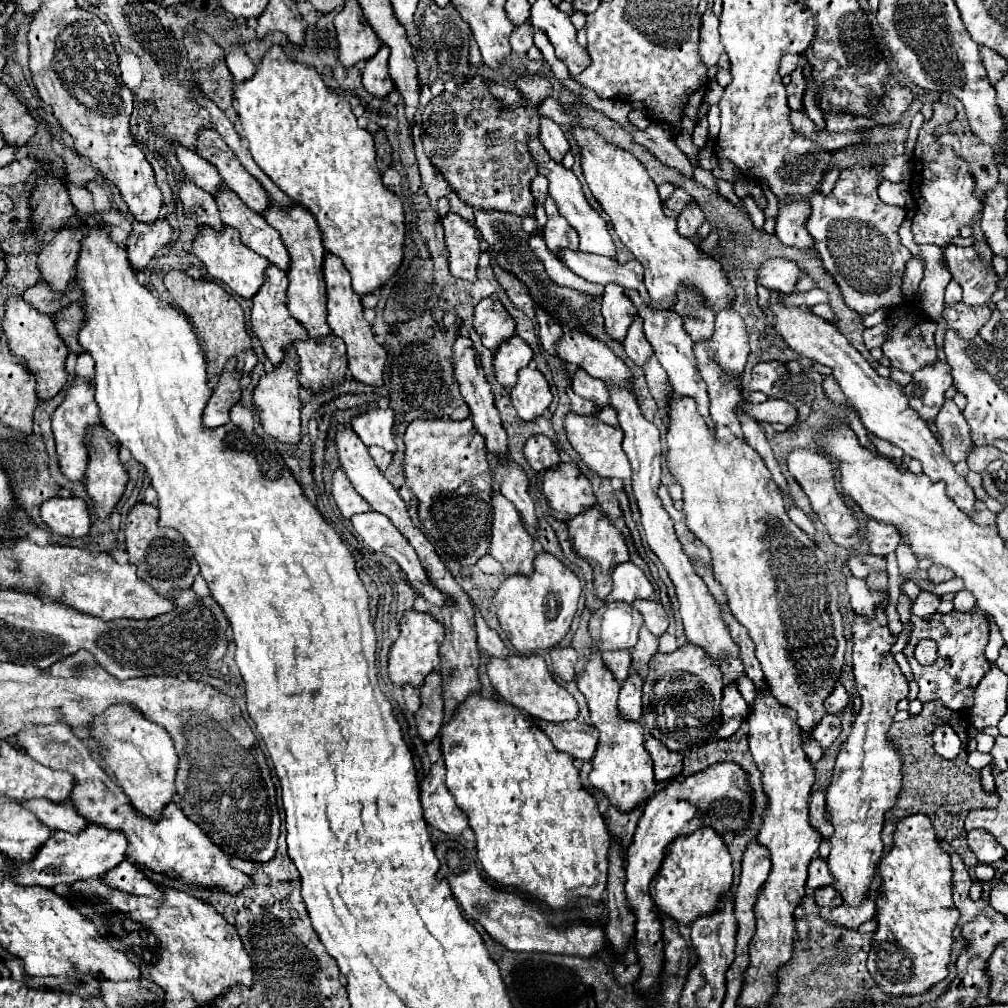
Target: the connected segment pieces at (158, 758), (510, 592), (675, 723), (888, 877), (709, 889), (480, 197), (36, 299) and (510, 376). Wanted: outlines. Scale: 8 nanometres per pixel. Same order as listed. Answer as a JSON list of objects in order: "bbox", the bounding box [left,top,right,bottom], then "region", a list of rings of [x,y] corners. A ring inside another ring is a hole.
[{"bbox":[90,705,178,821],"region":[[[112,705],[104,717],[96,719],[90,733],[94,735],[92,739],[100,743],[100,757],[116,777],[116,783],[122,787],[132,807],[150,821],[160,821],[164,807],[172,803],[176,793],[174,779],[178,771],[178,755],[166,729],[144,719],[134,707]]]},{"bbox":[492,553,582,653],"region":[[[540,553],[534,559],[534,573],[530,577],[512,575],[506,577],[496,591],[492,603],[496,607],[496,617],[504,629],[508,641],[520,653],[534,653],[556,647],[568,633],[572,619],[576,615],[576,605],[582,593],[578,577],[554,555]]]},{"bbox":[642,645,722,753],"region":[[[682,645],[668,655],[656,653],[650,661],[650,673],[644,679],[642,723],[670,751],[684,753],[698,743],[708,743],[720,727],[722,689],[720,669],[708,661],[708,655],[698,645]]]},{"bbox":[868,815,960,995],"region":[[[908,815],[896,823],[894,847],[880,859],[878,873],[878,929],[872,937],[868,971],[886,993],[920,995],[948,975],[952,931],[960,917],[952,901],[950,857],[940,849],[926,815]]]},{"bbox":[650,827,732,923],"region":[[[704,827],[694,831],[692,835],[676,837],[662,861],[660,871],[654,875],[650,883],[652,901],[658,909],[678,923],[692,923],[698,917],[712,915],[720,903],[722,893],[726,893],[732,885],[732,861],[726,843],[712,827]]]},{"bbox":[422,75,552,217],"region":[[[476,75],[458,85],[456,93],[440,93],[424,109],[422,143],[434,167],[446,177],[452,191],[472,209],[494,209],[534,217],[534,197],[530,183],[538,175],[528,141],[538,137],[538,105],[550,97],[552,85],[542,75],[522,75],[516,79],[518,93],[526,99],[514,105],[500,105],[490,93],[486,79]]]},{"bbox":[22,279,70,315],"region":[[[40,279],[40,283],[36,283],[34,287],[26,289],[22,297],[24,301],[34,303],[34,307],[46,315],[56,315],[60,307],[70,303],[70,295],[66,297],[64,291],[52,291],[44,279]]]},{"bbox":[494,337,532,389],"region":[[[512,337],[508,341],[504,341],[498,351],[494,353],[494,373],[496,373],[496,381],[506,387],[512,389],[516,385],[516,373],[526,367],[532,361],[532,349],[526,341],[522,341],[520,337]]]}]

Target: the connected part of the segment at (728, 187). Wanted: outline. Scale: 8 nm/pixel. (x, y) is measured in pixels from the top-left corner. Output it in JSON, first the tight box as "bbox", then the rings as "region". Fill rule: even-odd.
{"bbox":[716,179,747,212],"region":[[[716,179],[719,192],[729,199],[734,205],[739,206],[742,211],[747,212],[744,208],[743,201],[734,193],[734,182]]]}

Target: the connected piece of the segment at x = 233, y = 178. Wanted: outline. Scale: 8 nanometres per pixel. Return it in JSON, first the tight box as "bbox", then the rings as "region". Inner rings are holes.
{"bbox":[196,129,272,215],"region":[[[202,129],[198,133],[196,147],[198,147],[198,155],[210,161],[218,169],[220,177],[224,179],[224,185],[230,191],[234,191],[250,211],[264,215],[264,211],[272,205],[272,199],[262,189],[262,185],[242,167],[242,163],[228,149],[224,139],[218,135],[218,131]]]}

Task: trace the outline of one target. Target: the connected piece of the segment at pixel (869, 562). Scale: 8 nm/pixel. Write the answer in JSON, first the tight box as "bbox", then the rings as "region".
{"bbox":[848,555,886,579],"region":[[[852,555],[848,559],[848,569],[852,571],[854,577],[866,579],[868,573],[886,569],[886,559],[878,557],[878,555]]]}

